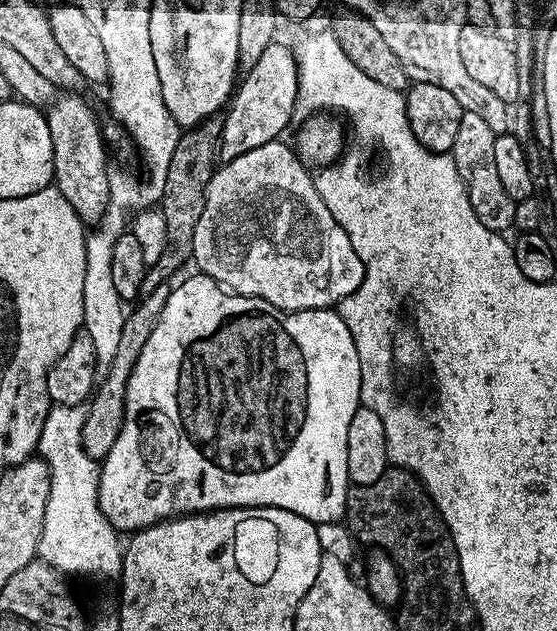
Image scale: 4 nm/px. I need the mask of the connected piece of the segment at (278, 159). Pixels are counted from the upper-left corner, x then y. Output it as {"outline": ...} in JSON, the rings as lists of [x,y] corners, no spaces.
{"outline":[[[279,139],[272,143],[264,143],[264,147],[255,147],[252,151],[244,151],[236,159],[219,164],[214,170],[212,179],[206,188],[206,202],[204,203],[204,215],[200,215],[200,223],[196,223],[196,235],[192,239],[194,248],[193,264],[198,264],[197,268],[210,277],[219,285],[227,288],[232,293],[239,293],[245,297],[255,297],[264,299],[272,303],[272,307],[285,309],[288,313],[295,313],[301,309],[329,309],[337,306],[338,302],[343,301],[348,295],[360,287],[366,272],[364,263],[356,255],[344,227],[332,219],[332,211],[324,207],[324,199],[320,199],[320,191],[316,191],[314,178],[311,170],[307,168],[301,157],[293,148],[285,145],[285,140]]]}

